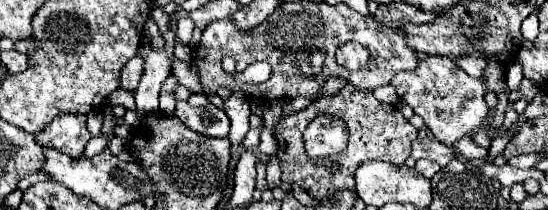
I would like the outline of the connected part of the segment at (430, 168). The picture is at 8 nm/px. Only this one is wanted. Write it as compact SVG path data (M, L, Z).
M418 160L418 162L416 162L416 170L418 170L424 178L432 178L432 176L440 170L440 166L438 166L436 162L432 162L432 160Z

